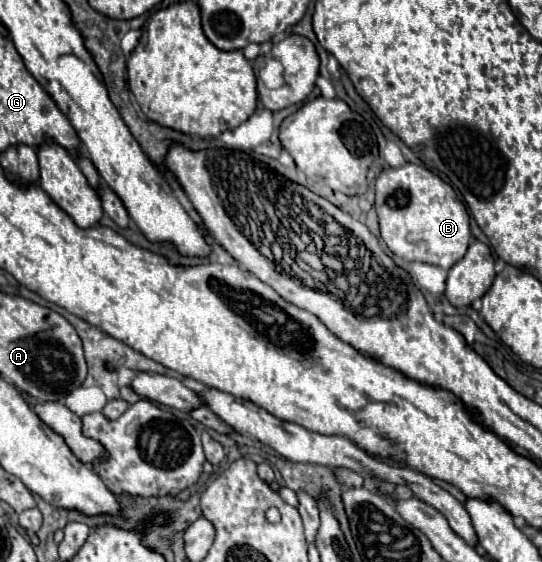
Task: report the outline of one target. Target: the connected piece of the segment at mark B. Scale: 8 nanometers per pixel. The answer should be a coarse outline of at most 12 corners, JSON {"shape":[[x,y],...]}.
{"shape":[[405,163],[375,181],[383,241],[449,269],[468,249],[453,187]]}

